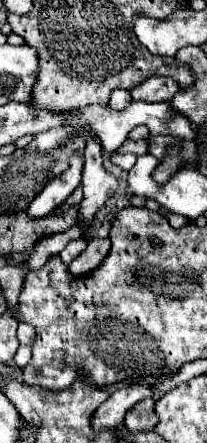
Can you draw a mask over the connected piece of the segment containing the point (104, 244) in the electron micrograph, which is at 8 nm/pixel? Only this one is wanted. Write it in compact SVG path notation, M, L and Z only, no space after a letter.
M89 239L87 249L69 263L69 271L73 275L87 275L87 271L93 271L105 259L109 247L109 239Z

